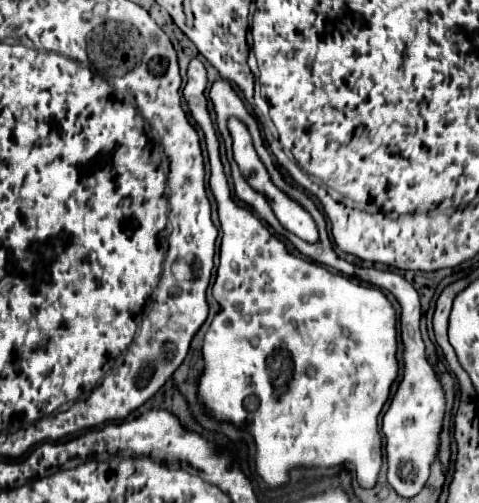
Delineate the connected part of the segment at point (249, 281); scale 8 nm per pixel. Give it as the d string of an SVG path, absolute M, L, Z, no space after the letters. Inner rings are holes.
M193 59L189 63L189 71L187 71L187 85L183 89L183 97L187 101L187 107L191 111L191 117L197 121L197 125L201 127L203 135L205 135L205 147L207 147L207 155L209 155L209 165L211 165L211 177L209 177L209 189L217 201L217 213L219 213L219 221L221 221L221 247L219 247L219 267L217 267L217 277L213 283L213 297L215 301L221 305L221 311L213 317L213 323L205 335L205 343L203 343L203 357L205 357L205 371L201 375L201 383L199 383L199 399L205 403L205 407L211 411L211 415L219 421L231 421L235 425L245 425L245 411L249 411L249 431L255 437L257 443L257 455L255 455L255 463L257 463L257 473L265 479L267 487L279 487L283 483L289 481L289 471L297 465L305 465L305 467L343 467L349 473L353 473L359 481L361 487L373 487L377 483L377 473L381 469L381 435L379 435L379 413L389 397L389 389L391 383L397 377L397 329L395 329L395 309L391 307L391 303L387 301L387 297L371 285L365 285L357 279L351 279L347 275L341 273L333 273L329 269L325 269L323 265L309 261L309 259L301 259L293 253L289 253L285 249L285 243L279 241L249 209L243 209L237 201L233 201L225 171L223 171L223 163L221 163L221 155L219 155L219 137L217 137L217 129L211 121L209 109L207 109L207 97L205 97L205 87L207 87L207 75L205 75L205 67L199 59ZM235 297L271 297L271 301L235 301ZM249 399L255 399L255 409L249 409Z

